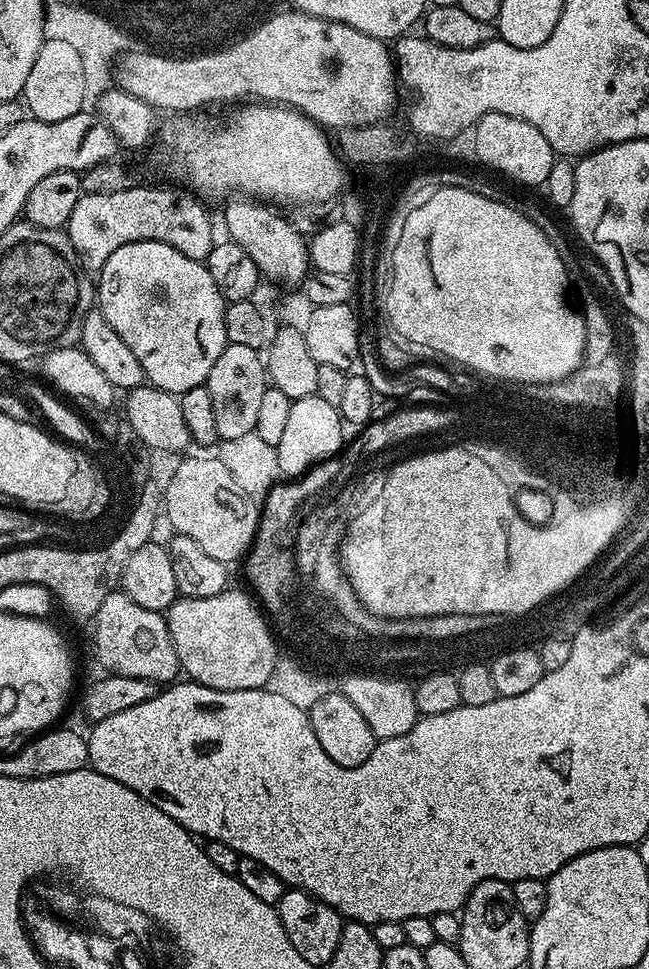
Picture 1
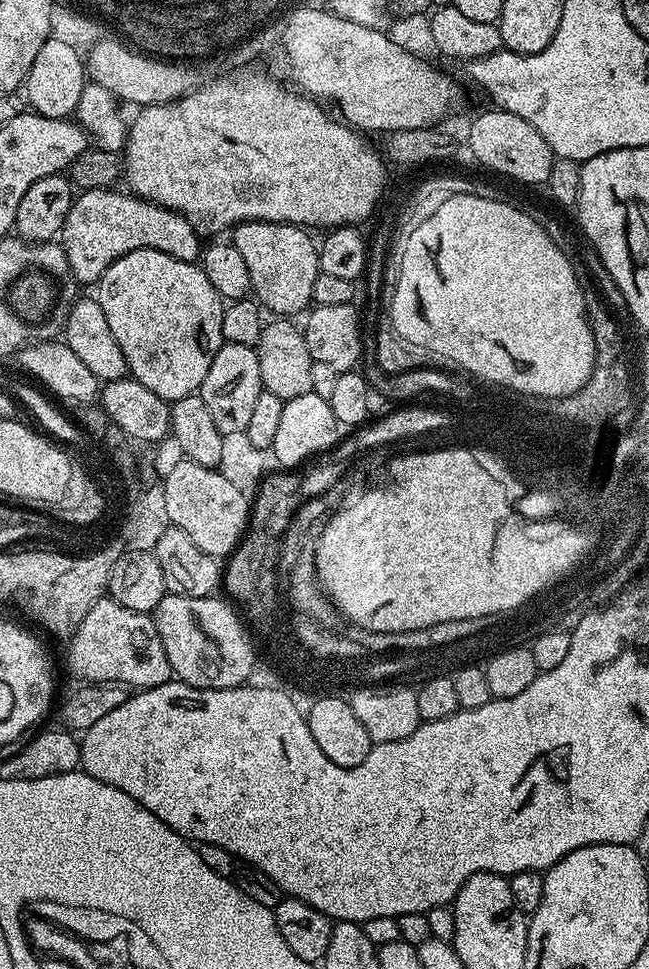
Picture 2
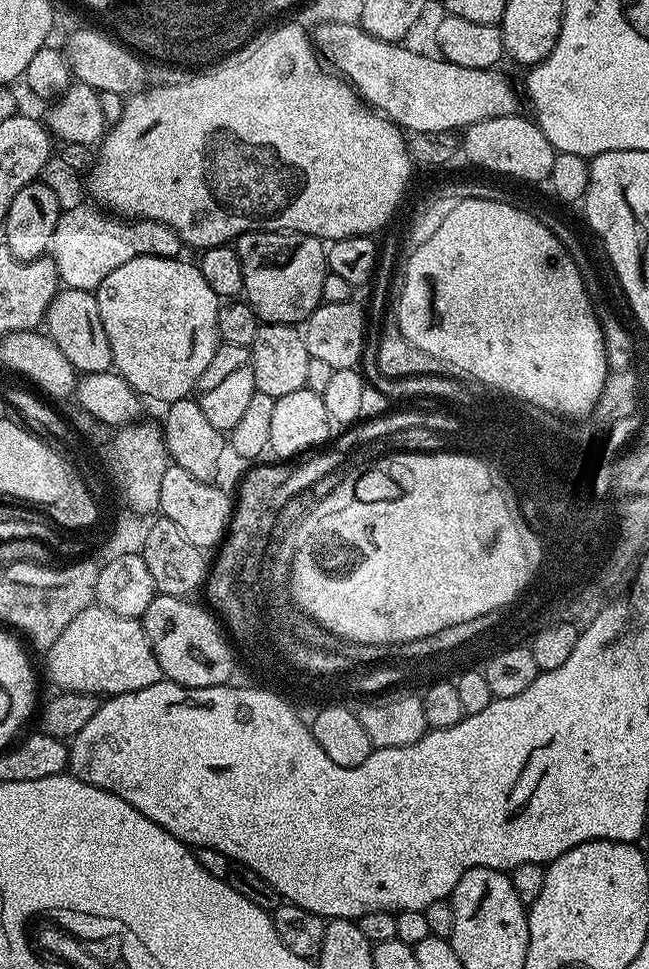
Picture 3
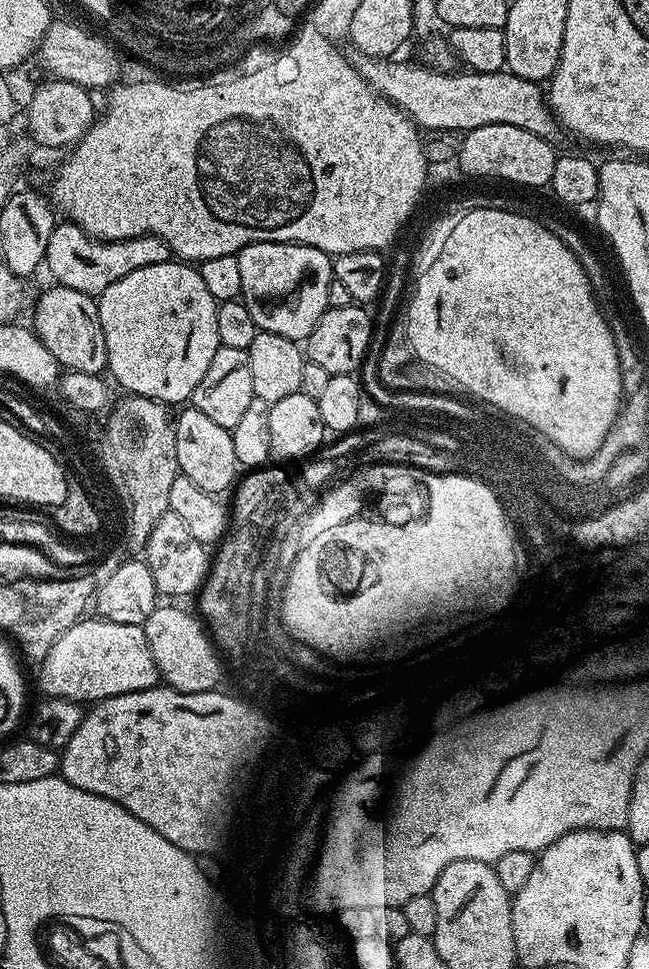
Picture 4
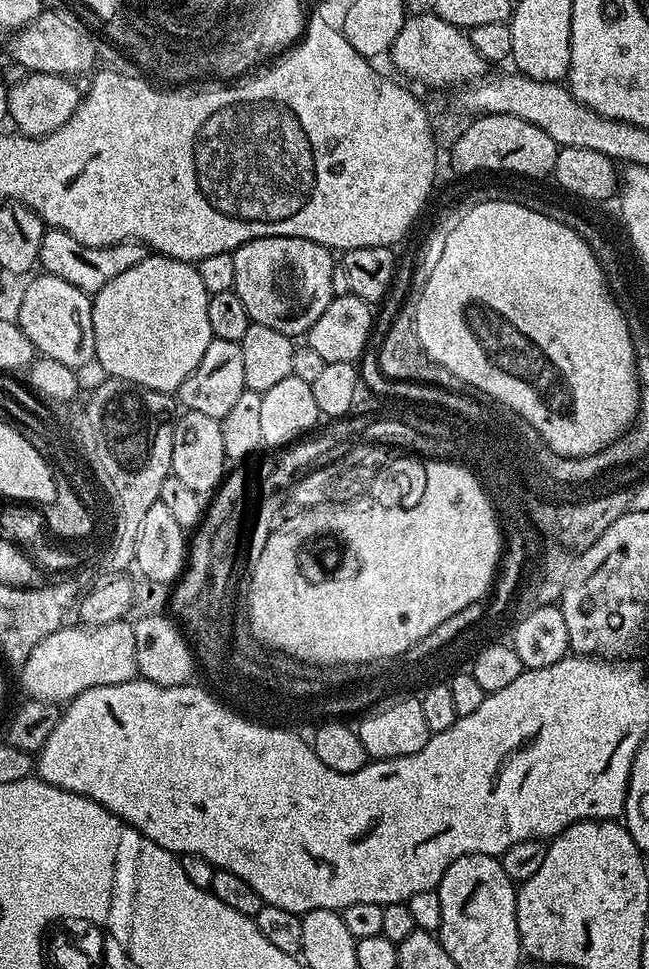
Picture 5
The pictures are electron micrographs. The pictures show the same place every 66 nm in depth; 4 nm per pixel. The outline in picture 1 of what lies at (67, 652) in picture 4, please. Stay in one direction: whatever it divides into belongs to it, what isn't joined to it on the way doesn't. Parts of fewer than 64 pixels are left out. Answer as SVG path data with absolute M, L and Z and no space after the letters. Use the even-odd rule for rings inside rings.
M123 590L109 594L98 606L98 614L91 621L92 652L105 673L126 678L142 678L157 686L168 686L181 675L174 642L170 642L167 619L146 606L138 606Z

